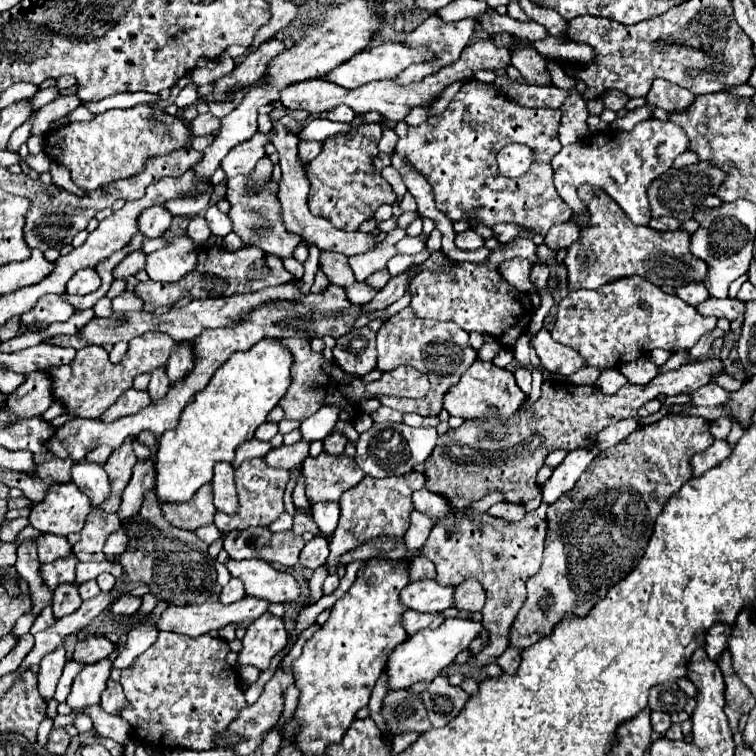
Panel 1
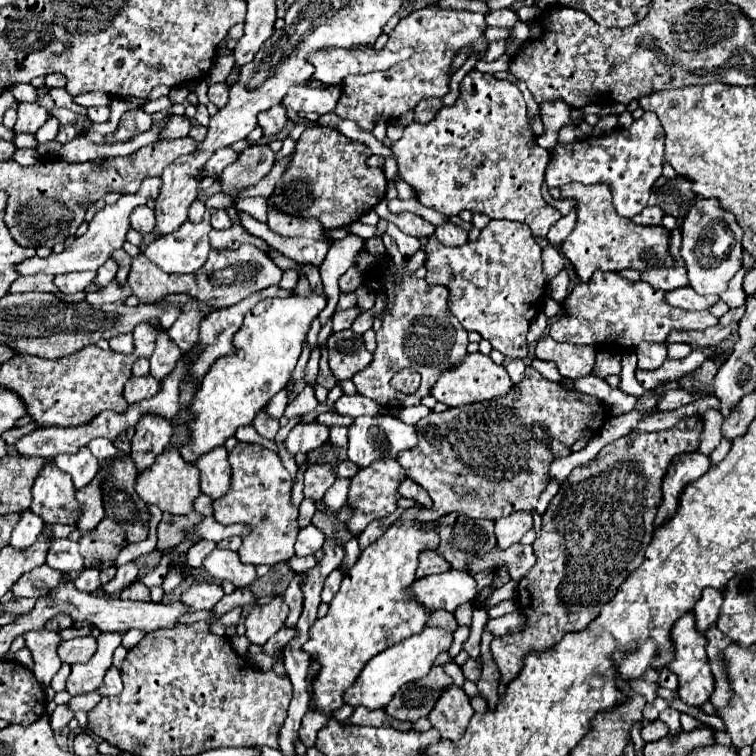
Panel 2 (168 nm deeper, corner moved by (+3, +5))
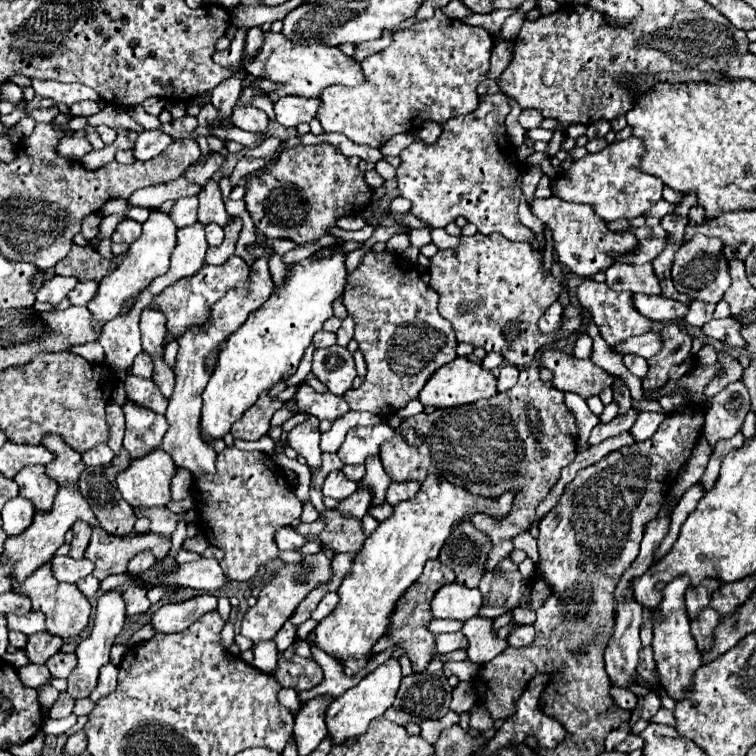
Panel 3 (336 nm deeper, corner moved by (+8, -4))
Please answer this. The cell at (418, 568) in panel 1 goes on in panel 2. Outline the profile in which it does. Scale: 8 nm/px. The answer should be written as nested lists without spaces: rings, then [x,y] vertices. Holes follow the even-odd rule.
[[[425,551],[425,553],[421,553],[421,559],[419,559],[417,579],[423,579],[433,573],[445,573],[449,569],[451,569],[449,563],[437,551]]]

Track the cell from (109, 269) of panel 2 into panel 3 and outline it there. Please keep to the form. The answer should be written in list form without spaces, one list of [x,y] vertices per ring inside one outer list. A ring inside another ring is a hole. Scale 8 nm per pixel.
[[[96,280],[78,282],[76,288],[68,294],[68,298],[70,298],[70,302],[74,306],[84,306],[88,300],[92,300],[92,296],[96,296],[96,288],[98,288],[98,282]]]

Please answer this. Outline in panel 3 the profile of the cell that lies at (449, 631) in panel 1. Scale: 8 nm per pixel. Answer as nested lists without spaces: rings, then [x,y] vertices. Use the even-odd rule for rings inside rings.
[[[390,658],[388,662],[380,664],[374,672],[370,672],[366,678],[362,678],[354,688],[350,688],[346,694],[342,694],[340,698],[336,698],[328,710],[326,710],[326,726],[328,726],[328,734],[332,736],[334,744],[340,744],[348,738],[360,736],[366,732],[368,724],[374,718],[380,718],[394,702],[394,696],[400,688],[402,682],[402,668],[400,662],[396,658]]]

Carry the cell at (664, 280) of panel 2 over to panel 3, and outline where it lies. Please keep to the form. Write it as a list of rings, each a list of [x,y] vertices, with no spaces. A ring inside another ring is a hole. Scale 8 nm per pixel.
[[[612,264],[606,270],[606,284],[612,290],[632,290],[640,294],[660,294],[660,280],[656,280],[656,272],[652,264],[632,266],[632,264]]]

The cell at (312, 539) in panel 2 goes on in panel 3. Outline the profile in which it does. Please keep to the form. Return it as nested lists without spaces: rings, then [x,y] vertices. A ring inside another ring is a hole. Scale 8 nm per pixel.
[[[286,526],[286,528],[280,528],[276,532],[276,544],[280,550],[300,550],[304,544],[306,544],[306,536],[298,534],[292,526]]]

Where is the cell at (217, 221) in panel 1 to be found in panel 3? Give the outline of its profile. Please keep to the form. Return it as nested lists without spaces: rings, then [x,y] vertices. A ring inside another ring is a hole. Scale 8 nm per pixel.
[[[208,224],[206,226],[206,236],[208,236],[210,246],[220,246],[222,240],[224,240],[224,230],[218,224]]]

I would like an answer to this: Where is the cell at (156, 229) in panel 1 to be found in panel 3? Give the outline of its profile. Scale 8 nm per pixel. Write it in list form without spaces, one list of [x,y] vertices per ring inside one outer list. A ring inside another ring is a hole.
[[[124,218],[124,220],[118,224],[118,228],[116,228],[114,236],[112,236],[112,242],[132,244],[134,240],[140,238],[140,232],[142,232],[142,224],[140,224],[140,222],[136,222],[136,220],[132,220],[132,218]]]

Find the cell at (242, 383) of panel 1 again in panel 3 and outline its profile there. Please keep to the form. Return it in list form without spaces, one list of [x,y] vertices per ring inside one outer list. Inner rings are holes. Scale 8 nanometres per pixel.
[[[344,254],[322,260],[306,258],[290,268],[284,286],[274,288],[272,296],[248,316],[234,336],[226,340],[226,346],[218,354],[214,374],[202,392],[204,406],[200,416],[200,436],[206,444],[214,438],[224,438],[232,424],[256,404],[260,394],[268,392],[298,370],[312,336],[332,316],[332,302],[342,294],[344,284]]]

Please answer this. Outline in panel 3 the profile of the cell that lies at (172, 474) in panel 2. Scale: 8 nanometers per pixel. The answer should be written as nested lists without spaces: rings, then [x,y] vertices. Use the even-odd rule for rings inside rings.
[[[156,448],[140,460],[132,460],[130,466],[118,476],[118,490],[124,500],[134,508],[166,506],[170,496],[170,482],[176,474],[176,464],[162,450]]]

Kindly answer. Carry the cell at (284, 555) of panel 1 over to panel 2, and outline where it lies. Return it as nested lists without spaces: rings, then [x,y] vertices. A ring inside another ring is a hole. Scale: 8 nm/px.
[[[237,443],[237,447],[229,451],[229,463],[231,487],[223,497],[213,501],[213,515],[221,525],[241,524],[251,529],[249,535],[241,537],[243,545],[237,551],[241,563],[275,565],[287,561],[295,555],[293,545],[299,531],[299,507],[291,503],[293,479],[289,471],[283,467],[275,451],[255,443]]]

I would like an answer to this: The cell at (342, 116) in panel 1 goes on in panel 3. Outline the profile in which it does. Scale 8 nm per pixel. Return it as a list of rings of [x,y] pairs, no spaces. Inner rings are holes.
[[[284,96],[276,102],[274,112],[276,120],[282,126],[296,128],[300,122],[310,122],[316,118],[316,112],[320,108],[320,98],[300,98],[300,96]]]

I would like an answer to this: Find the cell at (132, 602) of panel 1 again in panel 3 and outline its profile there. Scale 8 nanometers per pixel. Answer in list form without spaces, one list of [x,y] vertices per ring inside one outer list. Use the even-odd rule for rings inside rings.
[[[130,586],[128,590],[122,592],[124,602],[126,602],[126,614],[134,616],[134,614],[142,614],[150,608],[150,602],[146,598],[146,588],[140,586]]]

